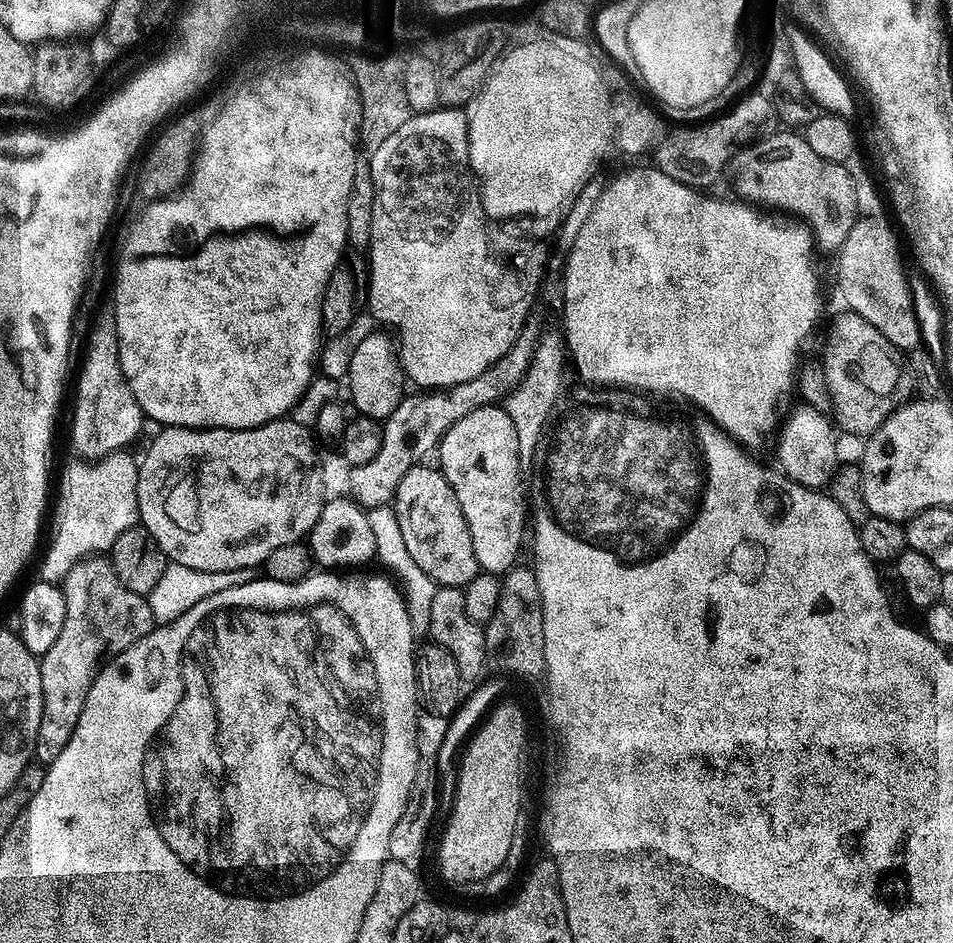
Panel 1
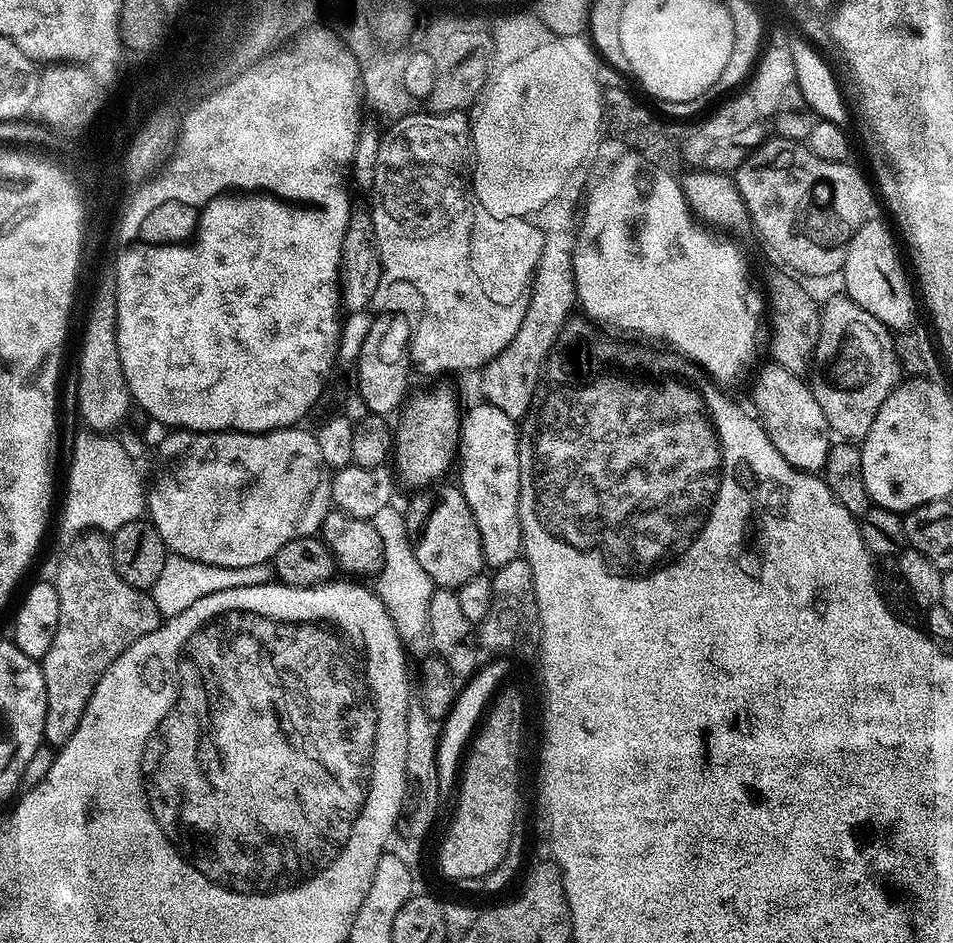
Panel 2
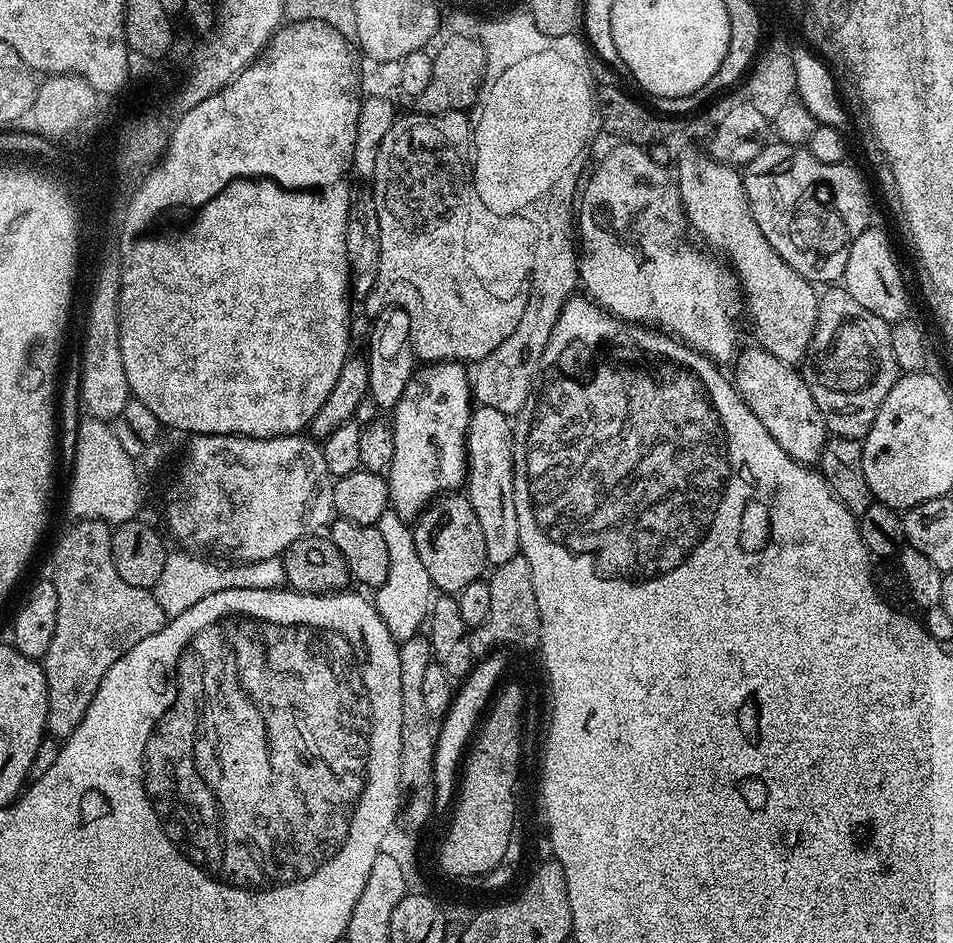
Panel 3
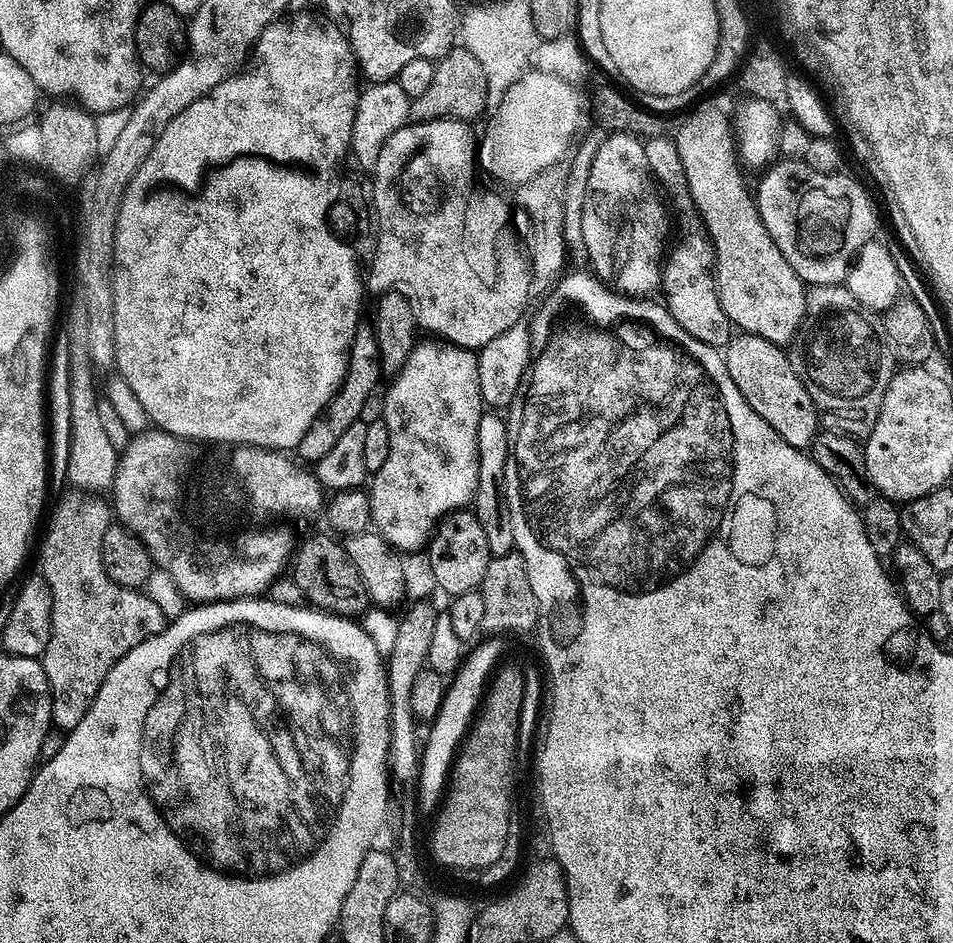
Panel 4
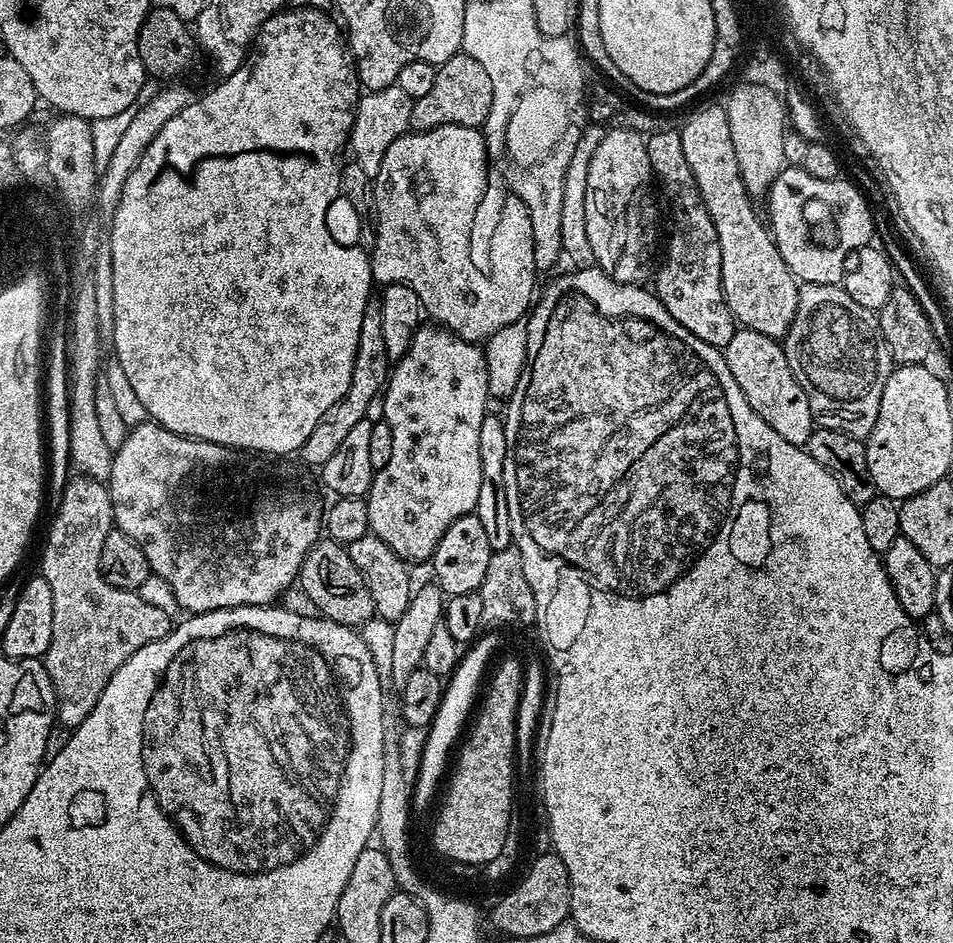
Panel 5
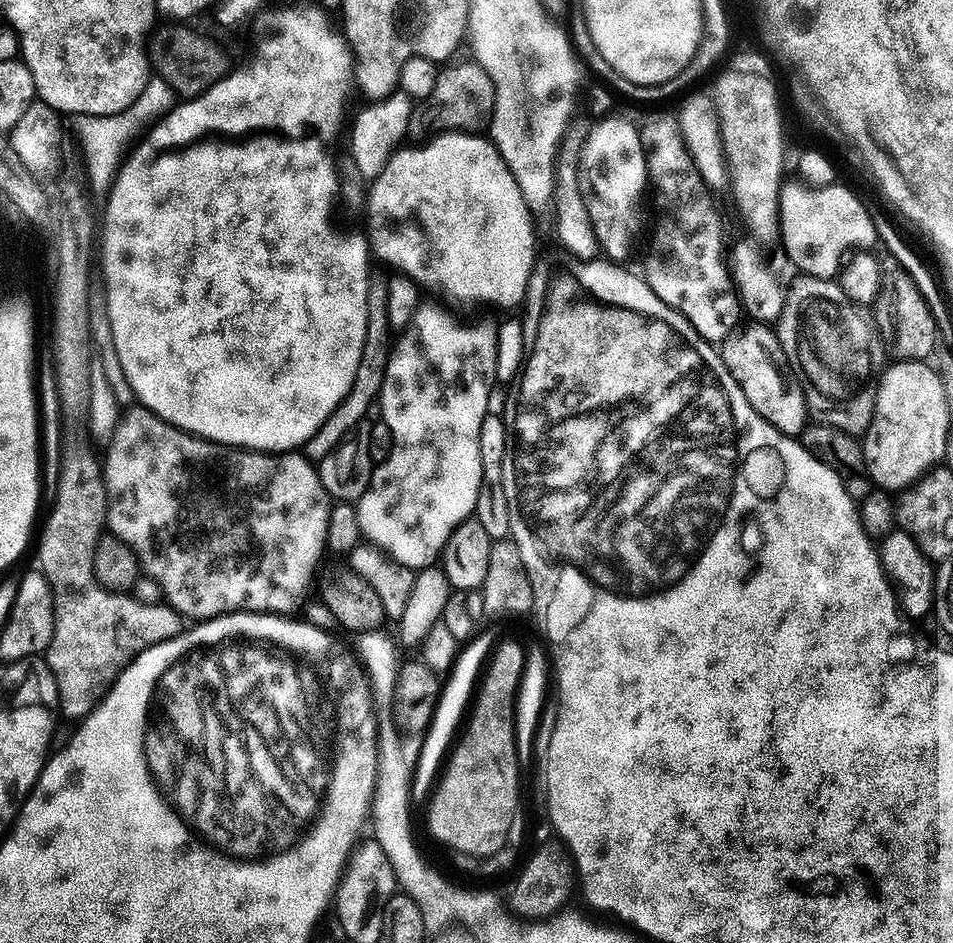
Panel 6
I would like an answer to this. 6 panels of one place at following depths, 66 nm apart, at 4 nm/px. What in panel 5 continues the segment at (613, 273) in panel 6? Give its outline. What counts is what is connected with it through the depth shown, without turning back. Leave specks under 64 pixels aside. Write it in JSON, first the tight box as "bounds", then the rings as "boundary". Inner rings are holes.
{"bounds":[526,267,668,346],"boundary":[[[591,267],[580,268],[577,272],[570,272],[567,276],[558,277],[553,284],[545,286],[544,293],[542,293],[542,288],[534,304],[534,312],[537,312],[537,316],[529,315],[526,320],[529,345],[535,346],[539,344],[542,329],[547,326],[549,320],[556,316],[564,300],[566,302],[571,302],[572,300],[582,302],[582,306],[589,308],[599,318],[609,319],[610,322],[621,323],[622,326],[629,328],[633,328],[633,326],[656,328],[659,326],[662,314],[668,312],[664,303],[660,301],[659,296],[653,294],[649,289],[648,293],[646,289],[640,288],[644,286],[619,284],[611,274],[600,271],[599,267]]]}

